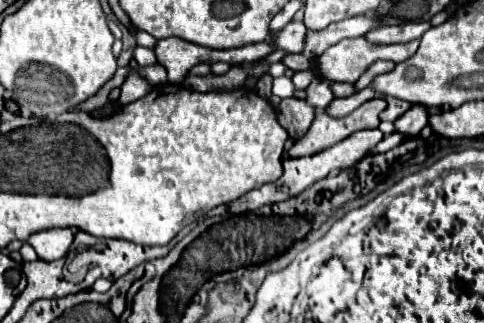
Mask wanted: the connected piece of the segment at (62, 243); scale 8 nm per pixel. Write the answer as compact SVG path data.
M50 228L36 232L28 238L28 244L34 246L40 260L58 260L62 258L74 242L74 234L70 228Z

